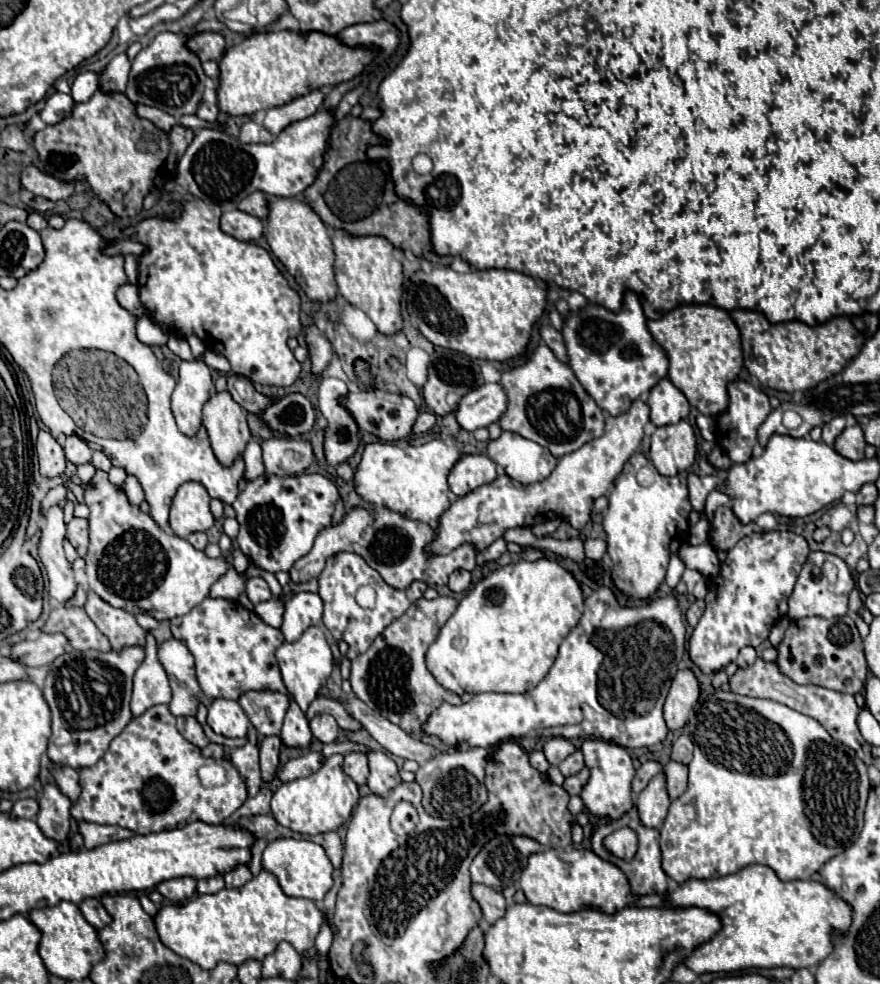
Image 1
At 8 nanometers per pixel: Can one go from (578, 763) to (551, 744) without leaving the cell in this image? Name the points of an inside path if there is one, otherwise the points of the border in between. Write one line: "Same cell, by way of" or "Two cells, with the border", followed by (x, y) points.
Two cells, with the border (558, 767), (568, 755), (572, 755), (577, 750)

